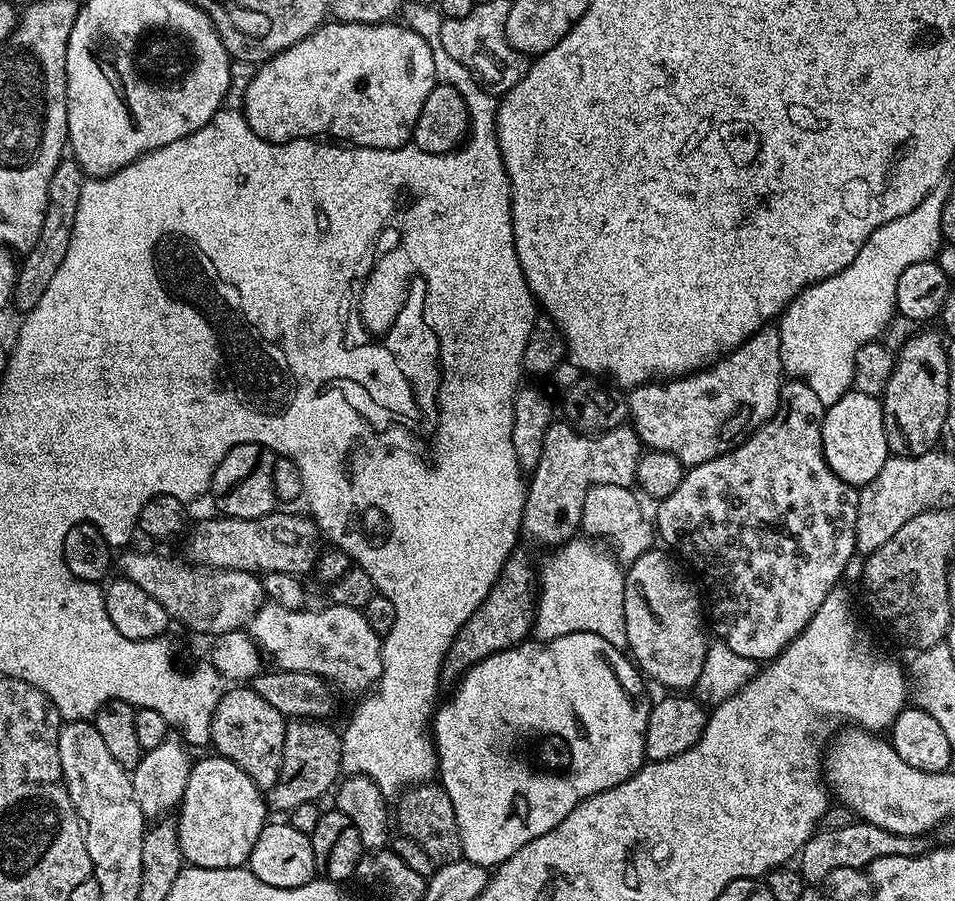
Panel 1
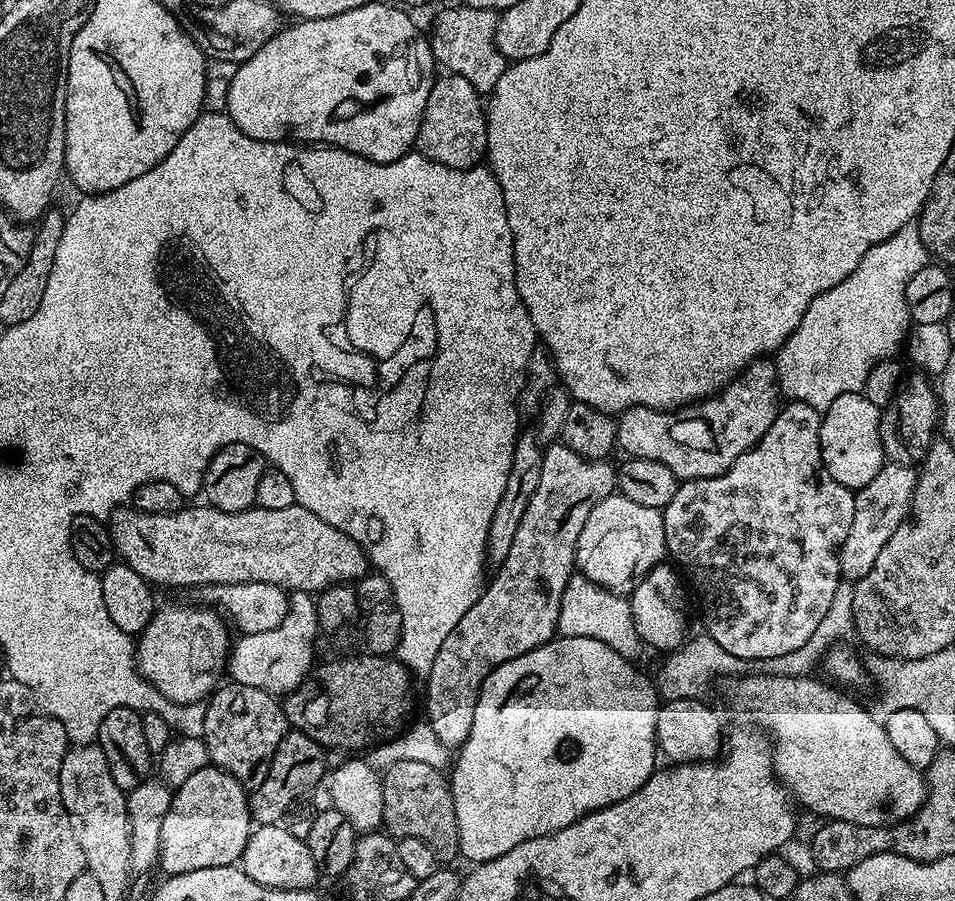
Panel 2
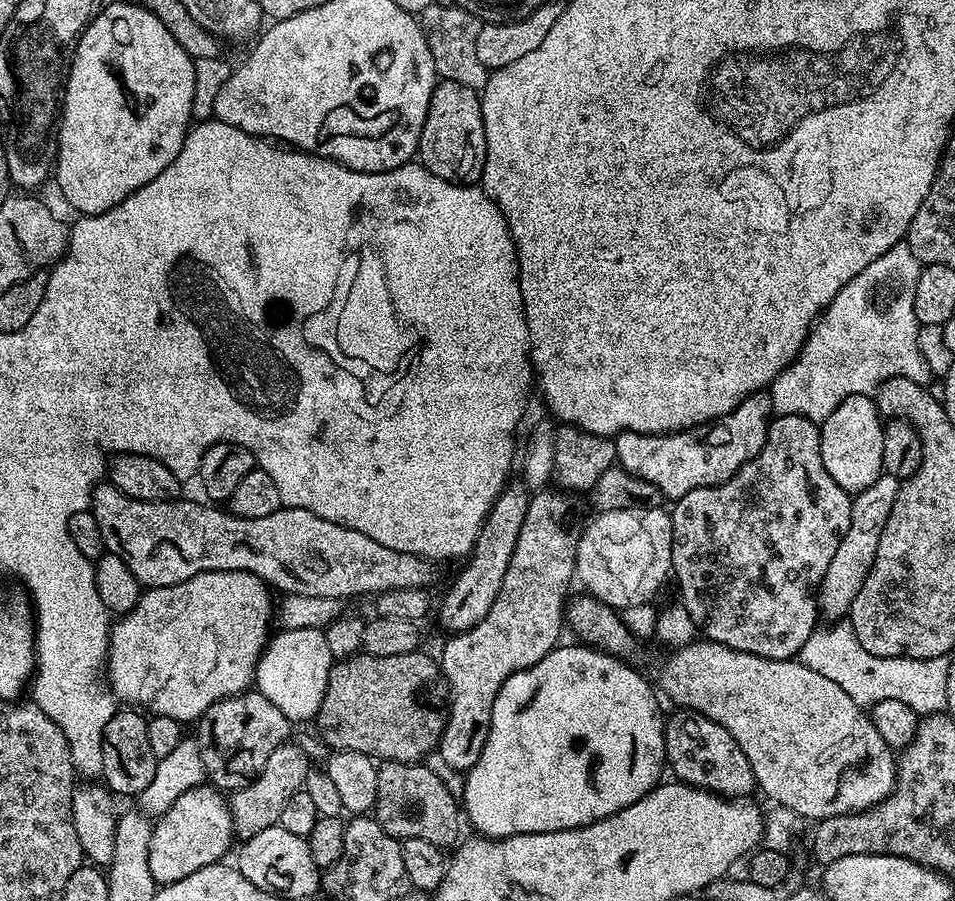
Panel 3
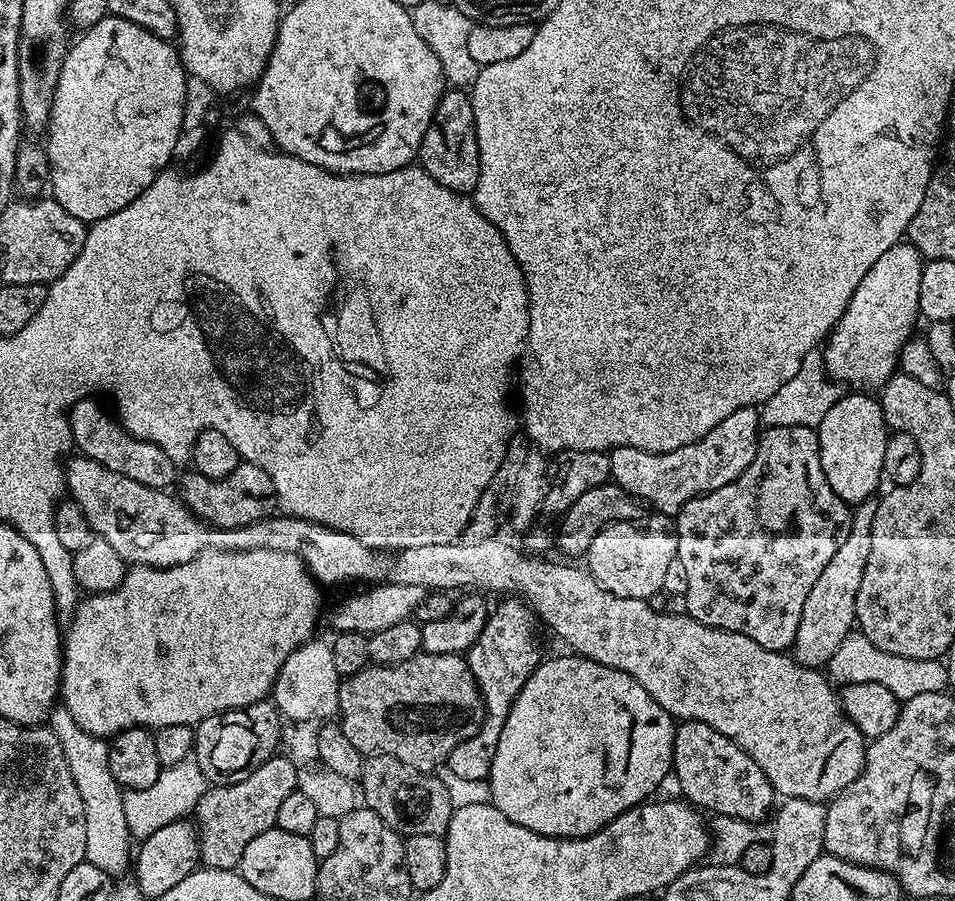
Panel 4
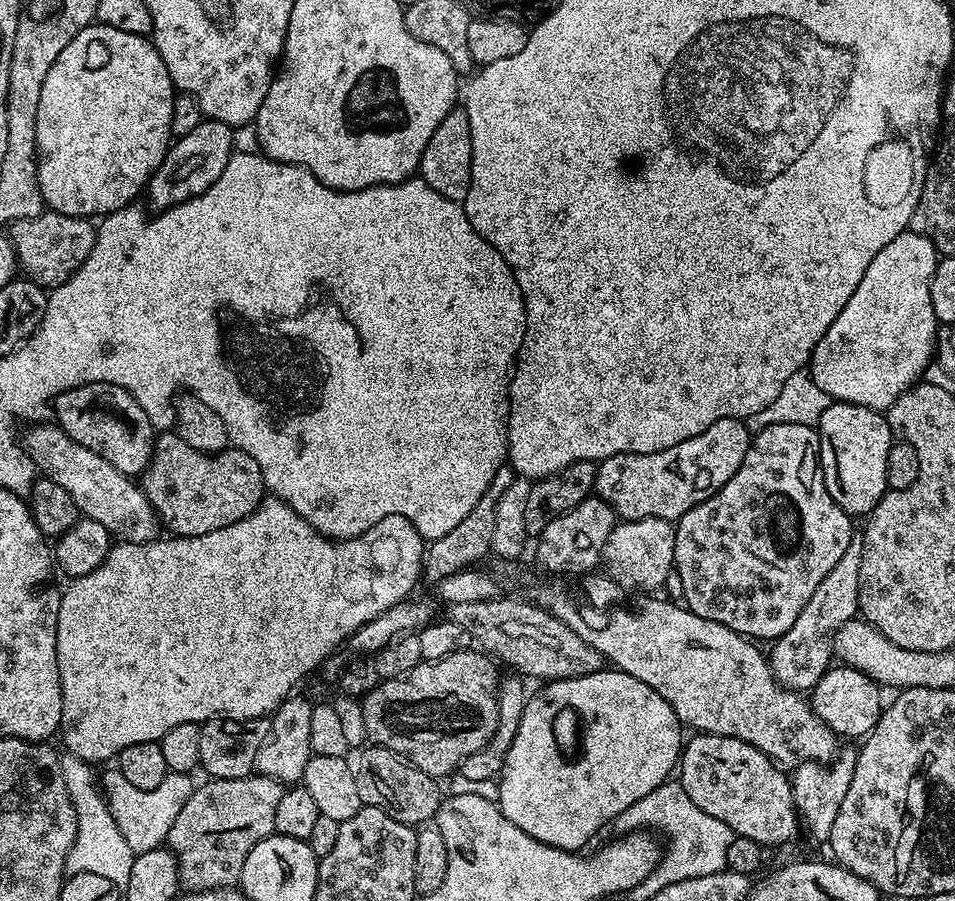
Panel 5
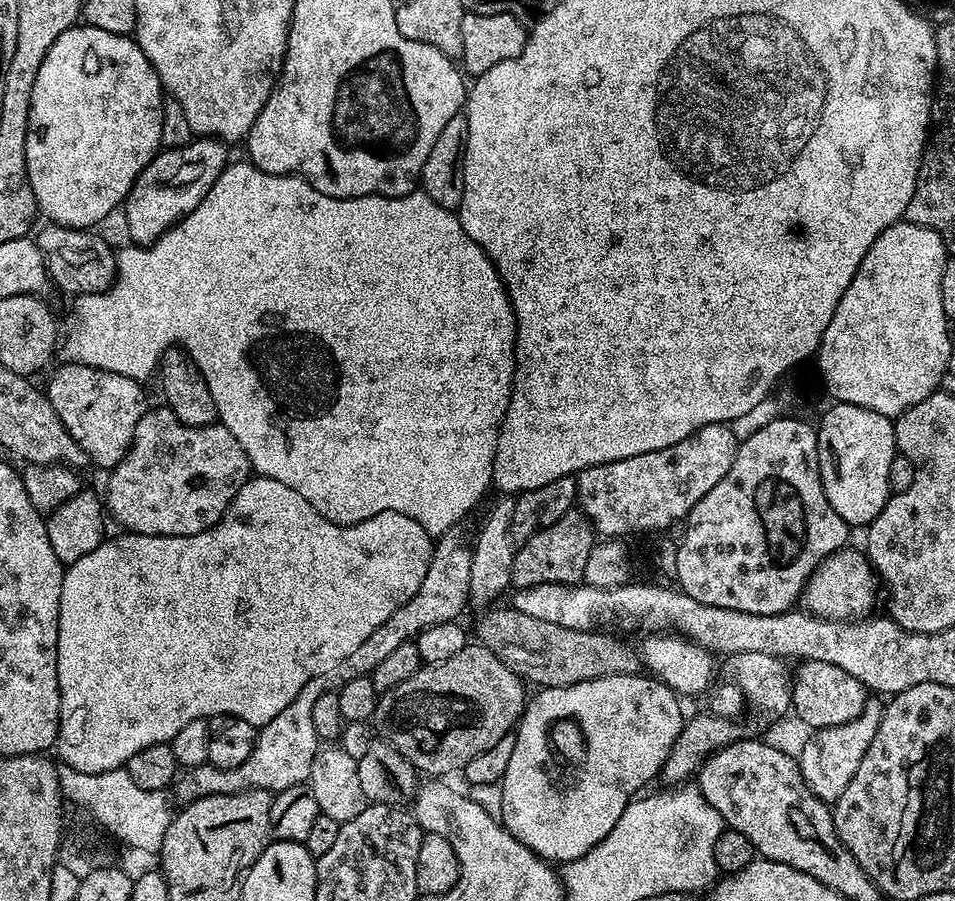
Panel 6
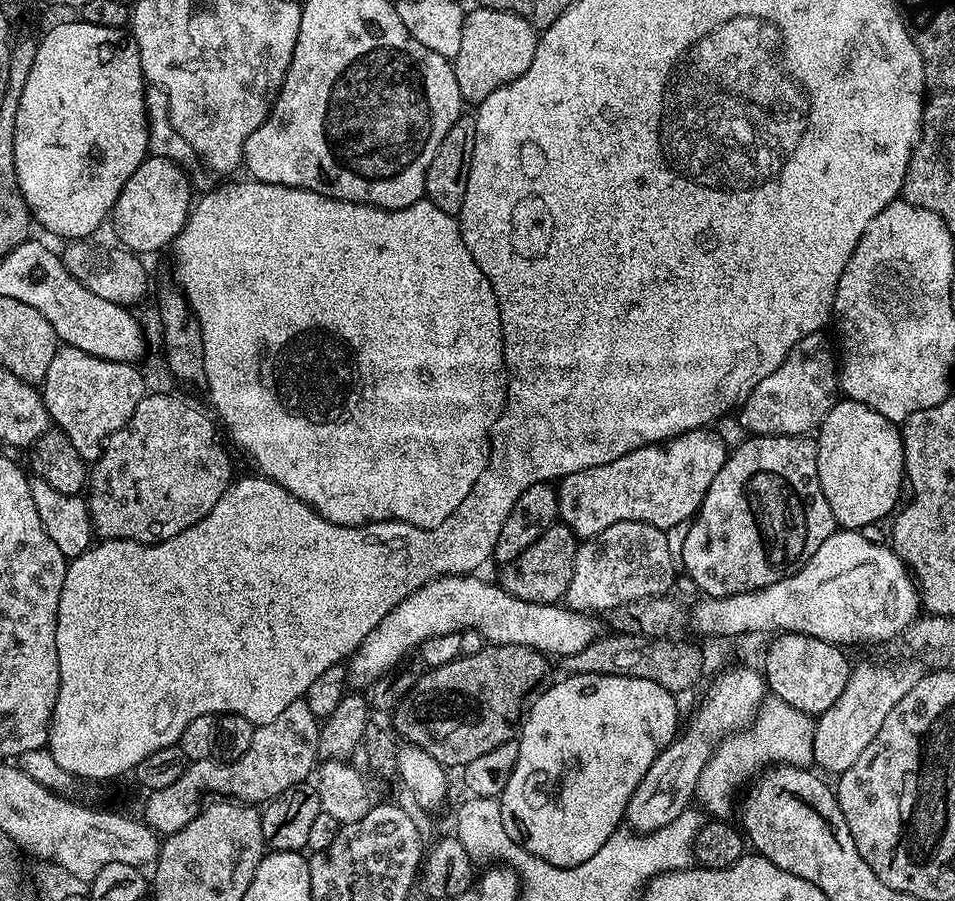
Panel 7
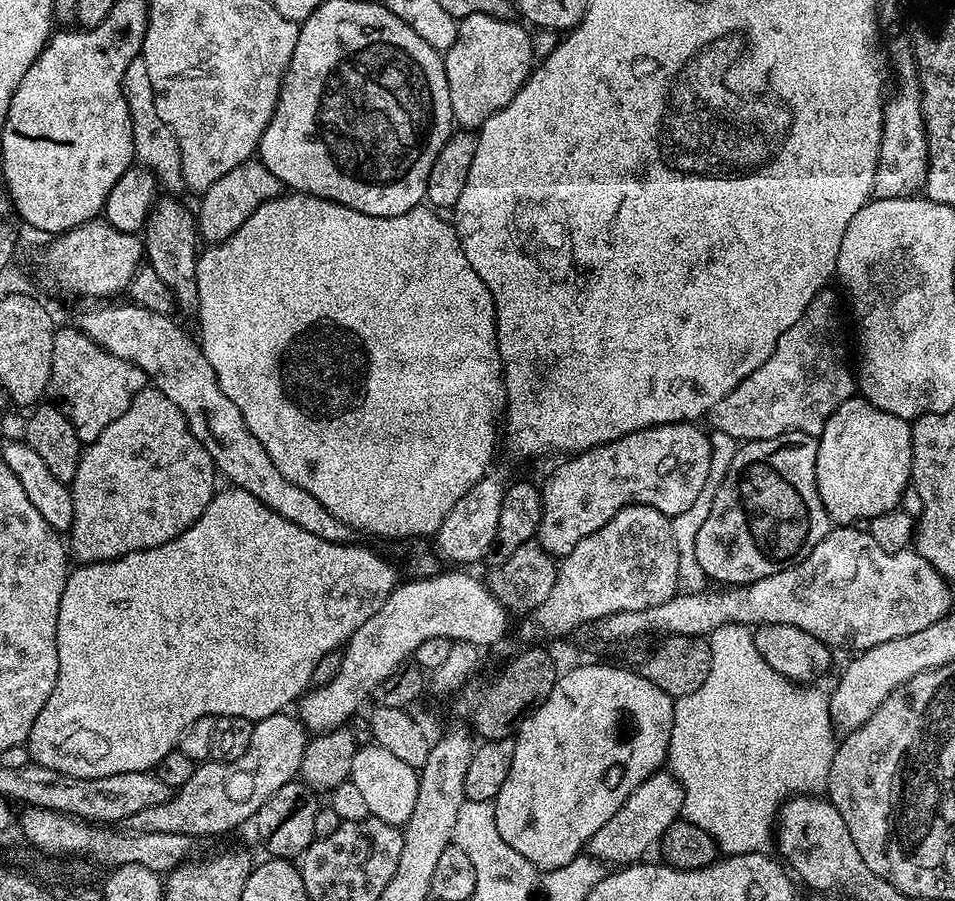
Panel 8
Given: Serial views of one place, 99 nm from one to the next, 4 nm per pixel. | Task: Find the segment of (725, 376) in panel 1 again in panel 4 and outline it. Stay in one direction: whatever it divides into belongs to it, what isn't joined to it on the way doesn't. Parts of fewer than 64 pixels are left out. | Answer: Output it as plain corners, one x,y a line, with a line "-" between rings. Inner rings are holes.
743,408
734,410
730,418
722,418
722,422
698,438
698,442
690,442
690,446
678,450
647,452
630,446
614,448
610,452
611,479
645,505
653,504
657,513
672,518
686,502
734,482
738,474
754,462
761,431
759,411

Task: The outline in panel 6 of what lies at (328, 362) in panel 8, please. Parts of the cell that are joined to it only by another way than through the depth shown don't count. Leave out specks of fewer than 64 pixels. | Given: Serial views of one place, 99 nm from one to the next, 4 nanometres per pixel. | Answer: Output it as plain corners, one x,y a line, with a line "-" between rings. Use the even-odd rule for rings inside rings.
250,162
243,163
229,163
221,176
210,187
206,196
202,198
202,202
198,204
197,208
161,234
153,244
148,247
129,246
130,248
119,249
116,252
116,280
111,286
105,292
85,292
75,297
76,305
72,308
72,321
68,324
68,333
65,336
63,333
62,336
63,359
70,364
94,366
98,370
110,370
114,374
129,376
132,380
147,382
151,376
153,379
164,351
173,346
179,346
198,366
202,378
206,378
206,386
210,386
210,398
214,398
219,423
225,424
230,430
230,434
234,434
234,438
238,438
242,450
247,454
253,469
259,475
274,478
278,482
282,482
282,486
290,486
290,490
302,494
302,498
306,498
306,502
310,502
310,506
314,506
314,510
318,510
318,514
322,514
322,518
335,524
366,522
370,518
374,518
374,514
394,510
398,514
406,514
410,518
414,518
414,522
418,522
418,526
422,526
422,530
426,530
428,535
433,538
451,533
455,529
452,527
492,488
492,467
498,446
500,423
504,420
512,393
512,375
516,369
516,315
498,270
492,265
488,255
470,238
470,234
466,234
466,230
462,230
459,215
453,209
438,206
438,202
434,202
434,198
430,198
422,190
411,192
405,196
359,196
358,198
339,200
314,190
314,186
310,186
300,176
266,174

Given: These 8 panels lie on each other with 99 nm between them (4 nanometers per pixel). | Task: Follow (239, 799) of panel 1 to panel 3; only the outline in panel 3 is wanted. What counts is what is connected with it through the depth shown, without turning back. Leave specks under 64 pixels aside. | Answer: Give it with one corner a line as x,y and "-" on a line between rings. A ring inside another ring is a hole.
207,783
199,784
196,788
186,790
182,798
177,798
174,806
166,810
152,825
150,834
150,874
154,874
157,885
173,884
182,878
190,878
198,870
211,864
221,863
228,852
228,847
234,841
234,825
232,811
228,808
225,793

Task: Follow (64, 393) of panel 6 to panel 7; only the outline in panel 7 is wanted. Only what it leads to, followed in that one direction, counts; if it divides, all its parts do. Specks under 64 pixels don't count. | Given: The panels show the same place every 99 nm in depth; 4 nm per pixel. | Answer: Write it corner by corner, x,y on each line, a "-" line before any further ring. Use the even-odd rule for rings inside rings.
69,344
57,347
42,385
44,405
49,421
74,442
85,462
95,462
104,453
109,438
126,426
134,406
146,395
144,376
138,369
136,364
98,358

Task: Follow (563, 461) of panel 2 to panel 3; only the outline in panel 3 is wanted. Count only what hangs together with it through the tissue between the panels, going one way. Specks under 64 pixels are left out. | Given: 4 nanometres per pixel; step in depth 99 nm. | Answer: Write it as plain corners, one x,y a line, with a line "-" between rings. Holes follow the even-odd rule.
540,490
526,510
522,531
518,533
518,546
514,558
506,566
506,578
498,589
494,606
486,618
465,632
447,637
438,663
446,685
446,719
438,745
439,763
454,766
466,774
482,758
486,738
490,734
490,718
494,698
502,690
502,682
518,670
542,662
546,654
561,643
560,631
566,628
566,599
568,583
576,576
576,551
580,535
584,532
586,515
579,495
567,490

